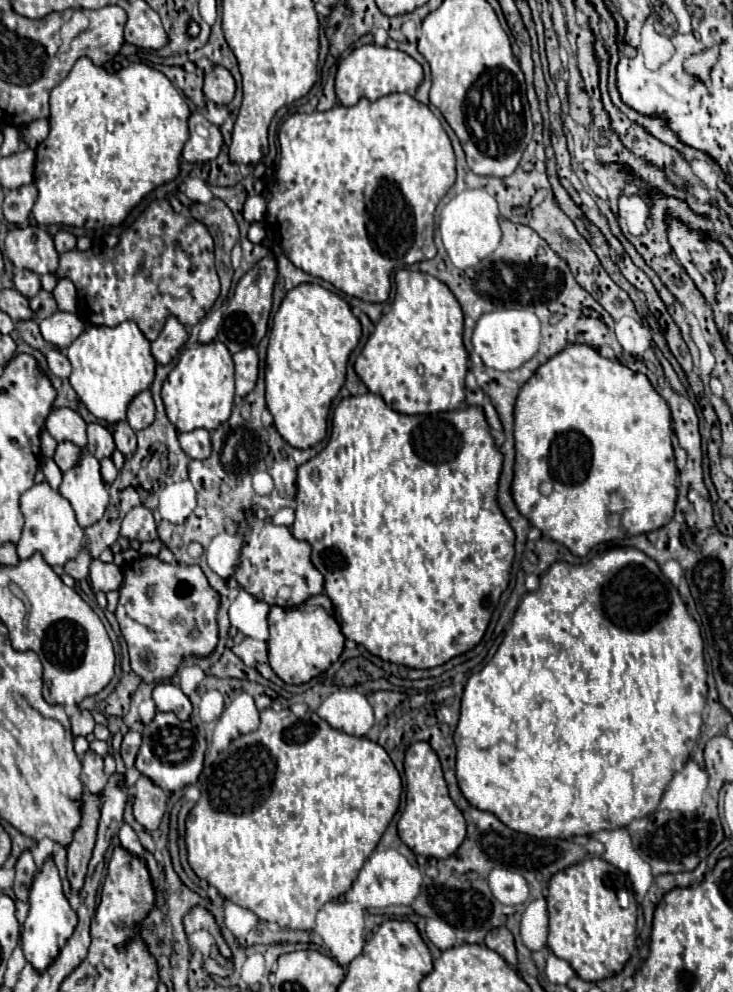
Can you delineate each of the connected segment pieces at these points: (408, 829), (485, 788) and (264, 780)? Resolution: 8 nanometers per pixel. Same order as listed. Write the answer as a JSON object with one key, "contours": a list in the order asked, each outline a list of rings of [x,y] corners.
{"contours":[[[[417,741],[409,745],[405,753],[405,781],[407,781],[407,793],[405,793],[407,803],[397,823],[401,841],[415,855],[447,859],[457,851],[457,847],[465,839],[465,817],[449,797],[439,757],[435,755],[429,743]]],[[[615,547],[593,557],[587,565],[569,565],[565,561],[553,563],[541,575],[539,589],[527,593],[519,603],[511,629],[505,633],[495,657],[479,673],[471,675],[465,685],[459,723],[453,735],[459,789],[473,807],[497,815],[497,819],[513,831],[539,839],[591,835],[601,829],[627,827],[633,819],[649,815],[659,805],[671,777],[685,767],[685,761],[689,761],[691,749],[697,745],[701,733],[705,697],[707,673],[699,625],[691,619],[677,589],[651,557],[635,547]]],[[[265,709],[261,711],[261,725],[257,731],[251,731],[247,735],[237,737],[231,741],[231,745],[219,753],[213,769],[209,775],[203,775],[201,783],[201,799],[197,805],[189,811],[187,817],[187,829],[185,829],[185,843],[187,843],[187,859],[191,869],[199,879],[205,879],[209,885],[213,885],[227,901],[241,905],[249,911],[253,911],[261,921],[277,923],[281,929],[303,929],[311,931],[315,929],[315,915],[317,911],[331,901],[333,897],[343,895],[355,881],[359,869],[363,867],[365,859],[371,855],[371,851],[377,847],[383,831],[387,829],[389,821],[399,809],[401,799],[401,777],[391,763],[387,751],[365,739],[365,737],[353,737],[347,733],[341,733],[333,727],[329,727],[317,713],[309,711],[303,717],[295,717],[289,709],[273,711]]]]}

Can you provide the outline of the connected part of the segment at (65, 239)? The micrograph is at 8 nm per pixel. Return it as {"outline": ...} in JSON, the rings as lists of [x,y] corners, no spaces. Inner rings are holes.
{"outline":[[[59,231],[55,235],[55,249],[57,249],[59,255],[65,253],[65,251],[71,251],[75,247],[75,243],[77,243],[77,239],[71,233],[67,233],[67,231]]]}

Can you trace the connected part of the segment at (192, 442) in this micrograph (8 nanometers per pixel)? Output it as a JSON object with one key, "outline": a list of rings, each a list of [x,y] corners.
{"outline":[[[205,429],[181,433],[179,443],[181,443],[181,449],[191,459],[205,459],[211,453],[211,439],[209,439],[209,431],[205,431]]]}

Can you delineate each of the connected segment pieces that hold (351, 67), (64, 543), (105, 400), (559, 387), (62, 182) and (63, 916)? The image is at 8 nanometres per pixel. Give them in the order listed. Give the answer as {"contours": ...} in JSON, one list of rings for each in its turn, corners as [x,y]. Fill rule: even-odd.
{"contours":[[[[361,45],[353,49],[337,69],[335,77],[335,93],[341,105],[351,107],[355,105],[361,97],[367,97],[369,101],[377,101],[383,95],[389,93],[407,93],[415,91],[419,83],[423,81],[423,69],[421,65],[409,57],[407,53],[399,49],[389,49],[389,47],[377,47],[377,45]]],[[[47,481],[33,485],[29,491],[21,495],[21,513],[25,517],[23,535],[17,543],[17,553],[21,559],[31,557],[33,553],[41,553],[41,557],[53,567],[53,565],[65,565],[77,553],[83,549],[83,529],[77,525],[77,519],[73,517],[73,507],[65,497],[61,497],[57,491],[49,487]]],[[[133,321],[117,327],[85,327],[85,331],[69,345],[67,357],[73,365],[69,377],[79,401],[101,421],[119,423],[125,419],[129,401],[149,389],[155,377],[155,361],[149,351],[149,341]]],[[[567,345],[533,373],[515,401],[515,477],[511,489],[517,511],[577,557],[585,557],[591,547],[603,541],[661,529],[671,521],[677,499],[671,435],[669,407],[645,375],[601,357],[589,345]],[[543,481],[553,485],[549,495],[539,491]]],[[[87,57],[79,59],[67,79],[51,91],[51,131],[35,149],[35,185],[39,197],[31,213],[37,223],[85,229],[123,223],[129,211],[151,189],[175,179],[181,149],[189,139],[187,117],[189,107],[183,95],[161,71],[143,63],[131,63],[117,73],[107,73],[103,67],[95,67]]],[[[49,855],[45,859],[45,863],[41,865],[41,869],[35,873],[33,885],[29,891],[29,915],[27,915],[27,919],[23,923],[23,931],[21,931],[21,945],[23,945],[25,959],[37,971],[45,971],[49,967],[49,963],[59,955],[65,941],[71,937],[75,925],[77,925],[77,913],[71,909],[71,905],[63,893],[57,865],[55,865],[53,857]]]]}

